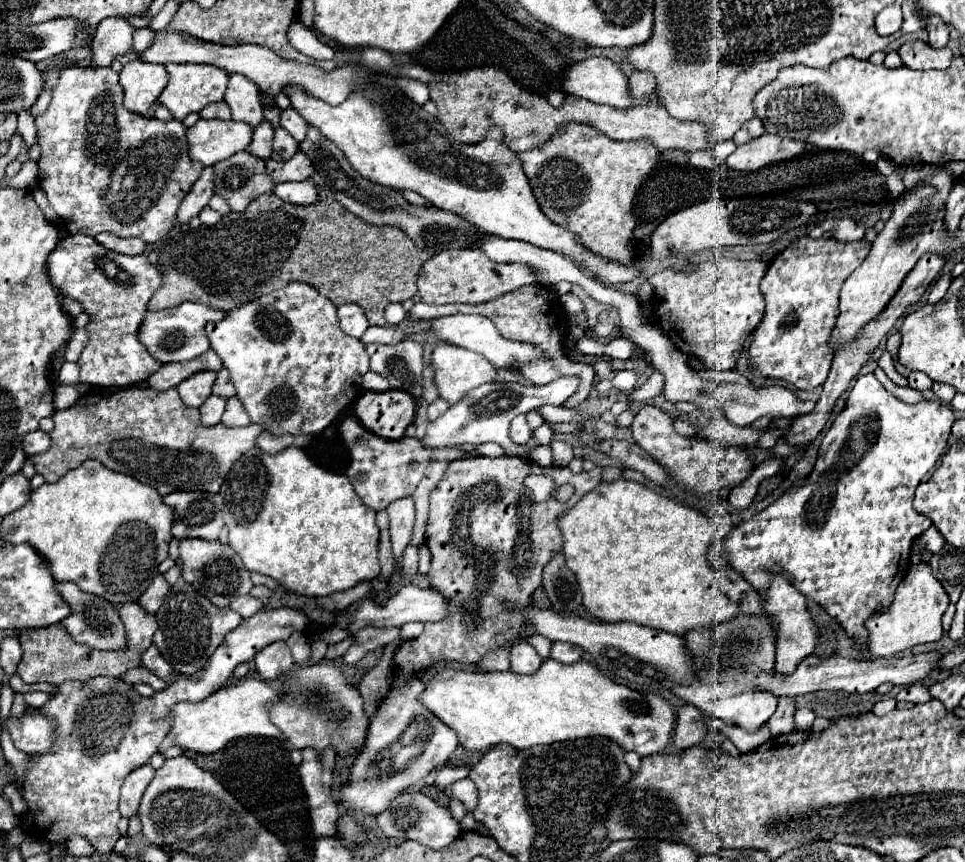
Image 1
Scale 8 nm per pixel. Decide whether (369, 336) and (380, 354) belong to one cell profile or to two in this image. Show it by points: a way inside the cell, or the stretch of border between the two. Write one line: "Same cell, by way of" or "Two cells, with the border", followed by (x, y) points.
Two cells, with the border (365, 345), (371, 343), (378, 343), (381, 345), (398, 345), (407, 337)

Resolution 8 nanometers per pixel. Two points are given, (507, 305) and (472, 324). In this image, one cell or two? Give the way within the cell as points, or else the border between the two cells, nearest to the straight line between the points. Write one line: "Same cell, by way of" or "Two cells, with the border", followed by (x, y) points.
Two cells, with the border (433, 320), (460, 314), (483, 315), (483, 317), (487, 317), (487, 319), (490, 319), (495, 324), (495, 327), (505, 339), (522, 343)

